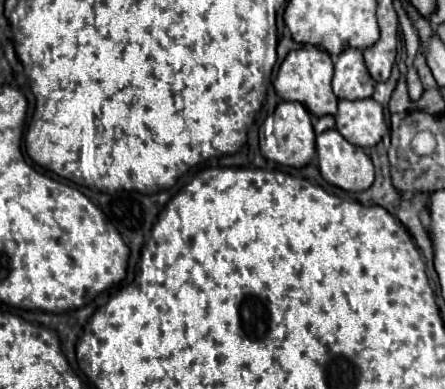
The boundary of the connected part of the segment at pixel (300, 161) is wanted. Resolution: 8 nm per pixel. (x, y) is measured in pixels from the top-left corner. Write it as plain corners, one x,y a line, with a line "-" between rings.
299,102
279,103
261,127
259,147
263,157
269,161
287,167
305,167
315,155
315,133
313,133
309,111

